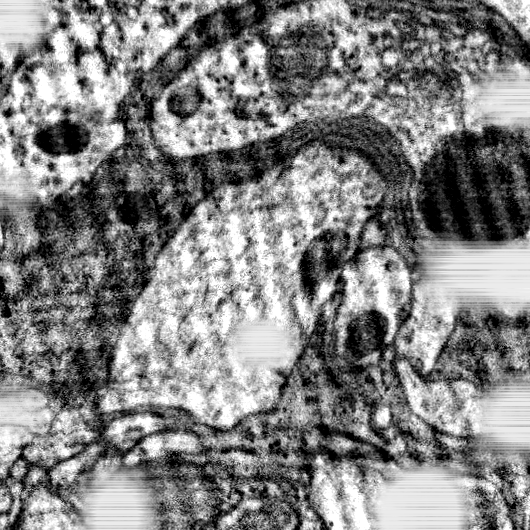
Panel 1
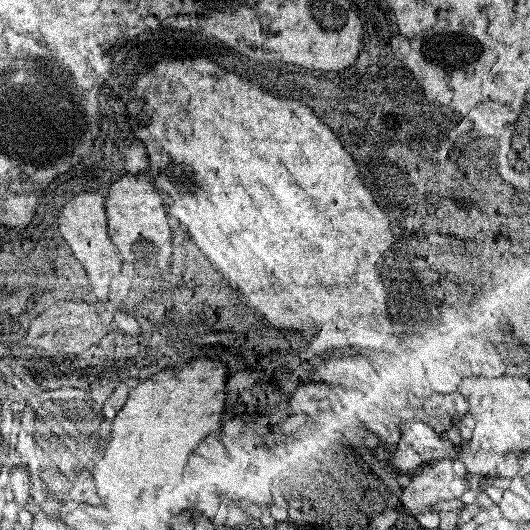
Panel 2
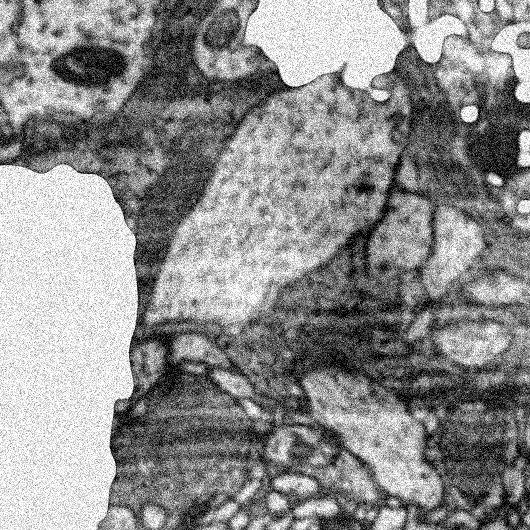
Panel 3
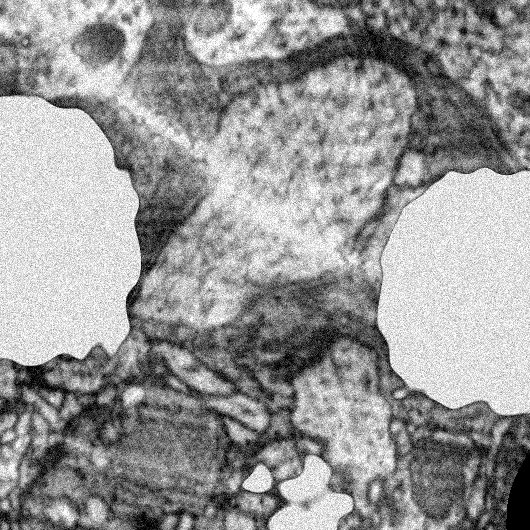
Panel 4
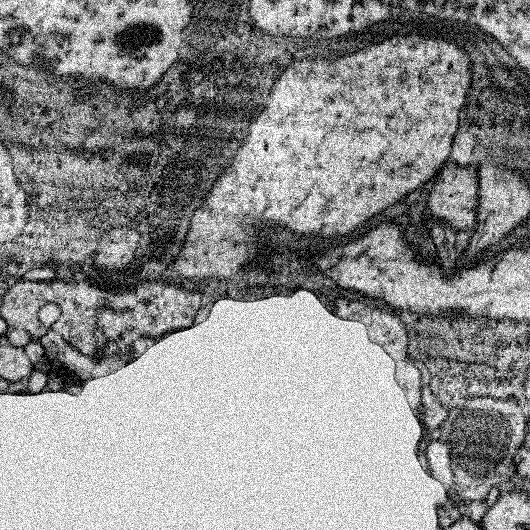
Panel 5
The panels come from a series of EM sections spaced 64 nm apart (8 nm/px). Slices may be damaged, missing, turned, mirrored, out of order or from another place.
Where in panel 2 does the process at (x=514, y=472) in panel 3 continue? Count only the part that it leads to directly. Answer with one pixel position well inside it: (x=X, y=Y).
(x=19, y=476)

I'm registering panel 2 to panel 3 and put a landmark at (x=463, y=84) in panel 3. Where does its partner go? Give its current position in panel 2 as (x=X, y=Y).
(x=74, y=65)

